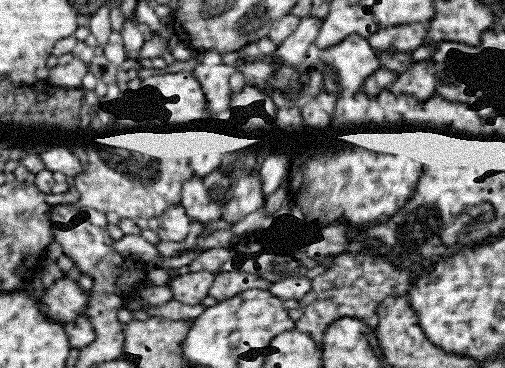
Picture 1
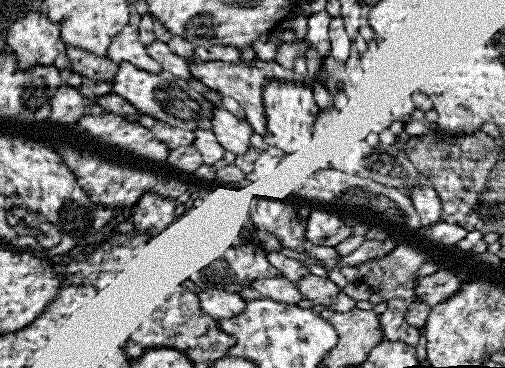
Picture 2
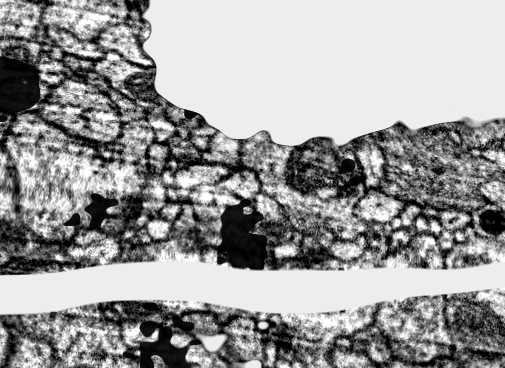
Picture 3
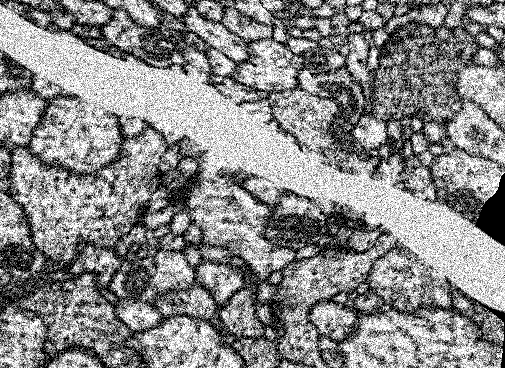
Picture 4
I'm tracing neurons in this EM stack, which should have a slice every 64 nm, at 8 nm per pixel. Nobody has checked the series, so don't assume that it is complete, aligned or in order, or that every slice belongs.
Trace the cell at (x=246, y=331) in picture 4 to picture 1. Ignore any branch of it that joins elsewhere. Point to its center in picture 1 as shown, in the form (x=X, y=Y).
(x=189, y=290)

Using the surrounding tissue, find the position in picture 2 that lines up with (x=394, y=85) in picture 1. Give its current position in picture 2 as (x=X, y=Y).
(x=104, y=109)

